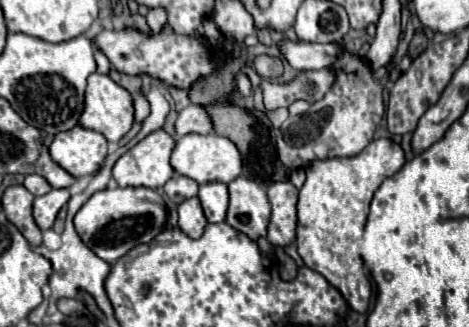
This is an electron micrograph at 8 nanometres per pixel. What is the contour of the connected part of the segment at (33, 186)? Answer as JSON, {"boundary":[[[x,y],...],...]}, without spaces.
{"boundary":[[[28,174],[26,180],[24,180],[24,188],[28,192],[32,192],[34,196],[42,196],[42,194],[52,190],[52,186],[42,176],[38,176],[38,174]]]}

